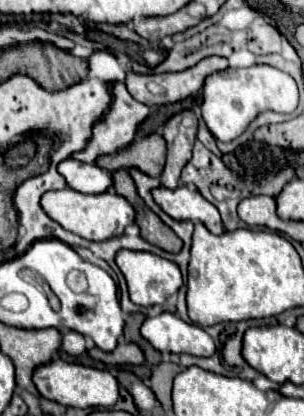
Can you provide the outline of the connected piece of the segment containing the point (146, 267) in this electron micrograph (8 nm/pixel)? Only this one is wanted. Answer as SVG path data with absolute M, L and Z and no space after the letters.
M119 250L115 256L115 262L119 266L119 270L123 272L125 280L127 280L127 288L129 288L129 296L131 302L139 304L139 306L155 306L155 304L165 304L165 300L169 296L173 296L181 284L183 284L183 276L181 270L177 268L177 264L155 256L151 252L135 252L135 250Z

